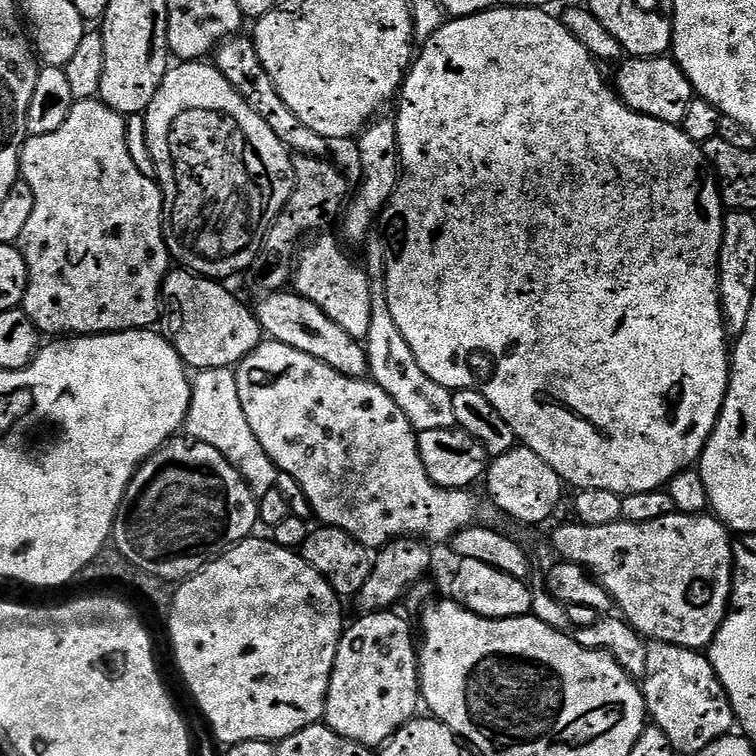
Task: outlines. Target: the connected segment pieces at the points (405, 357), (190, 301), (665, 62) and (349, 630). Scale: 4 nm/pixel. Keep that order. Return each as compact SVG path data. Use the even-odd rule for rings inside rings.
M380 238L369 239L362 248L364 251L362 267L368 273L370 302L373 308L366 339L368 370L371 379L378 386L382 386L382 390L386 390L386 394L390 394L390 398L394 398L394 402L398 402L398 410L402 410L402 414L406 414L406 418L417 433L426 430L455 428L452 392L438 386L438 382L431 380L426 374L426 370L422 370L422 366L418 366L418 362L414 358L414 350L410 350L410 346L406 346L406 338L402 338L402 330L398 330L398 325L394 323L394 317L390 314L384 285L384 275L386 274L384 250L384 242Z
M172 270L160 287L158 331L167 338L170 346L174 346L174 350L178 350L189 369L235 369L262 343L262 329L255 311L220 284L223 283L211 276Z
M634 56L625 59L620 66L616 72L616 80L614 79L614 88L626 107L667 124L683 125L686 106L690 106L694 93L692 83L675 60L668 56Z
M396 610L369 612L361 615L344 629L344 636L338 646L334 670L328 687L328 697L324 703L323 723L340 736L365 744L367 748L379 749L392 736L417 715L416 707L422 704L420 694L420 666L418 644L412 641L412 628L399 616Z

